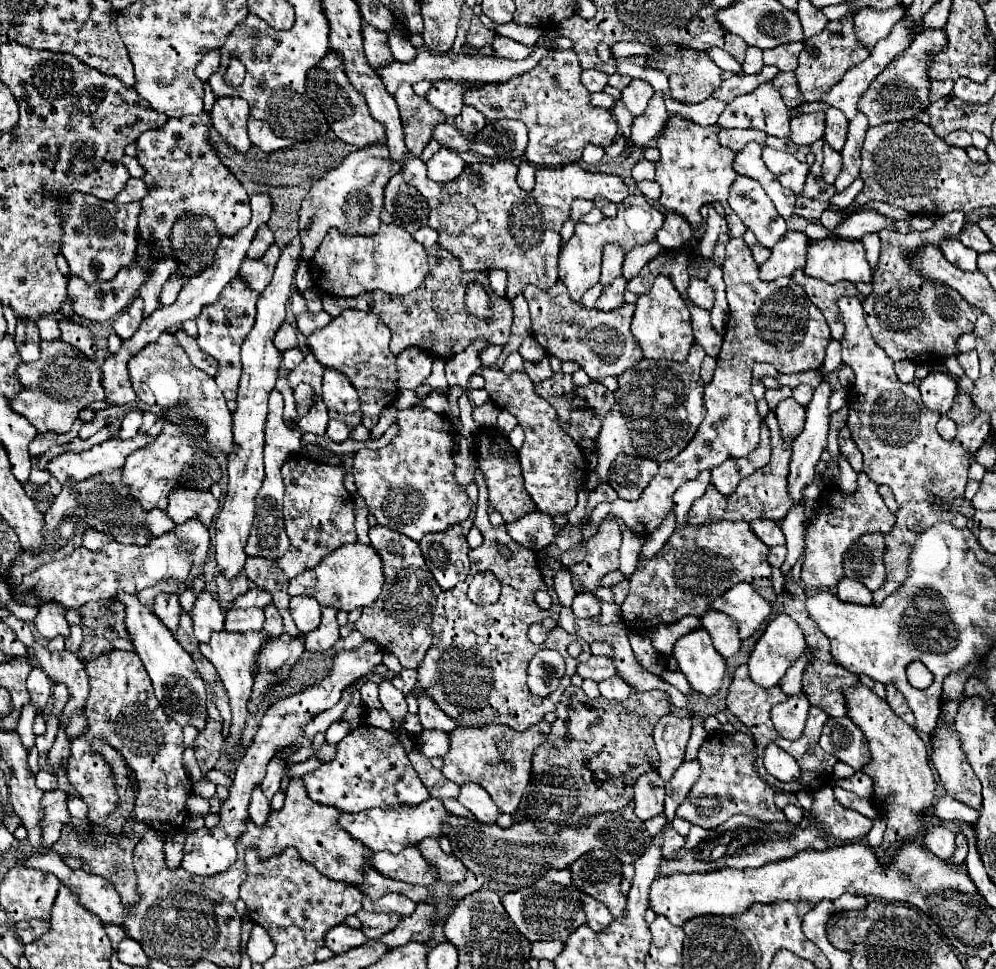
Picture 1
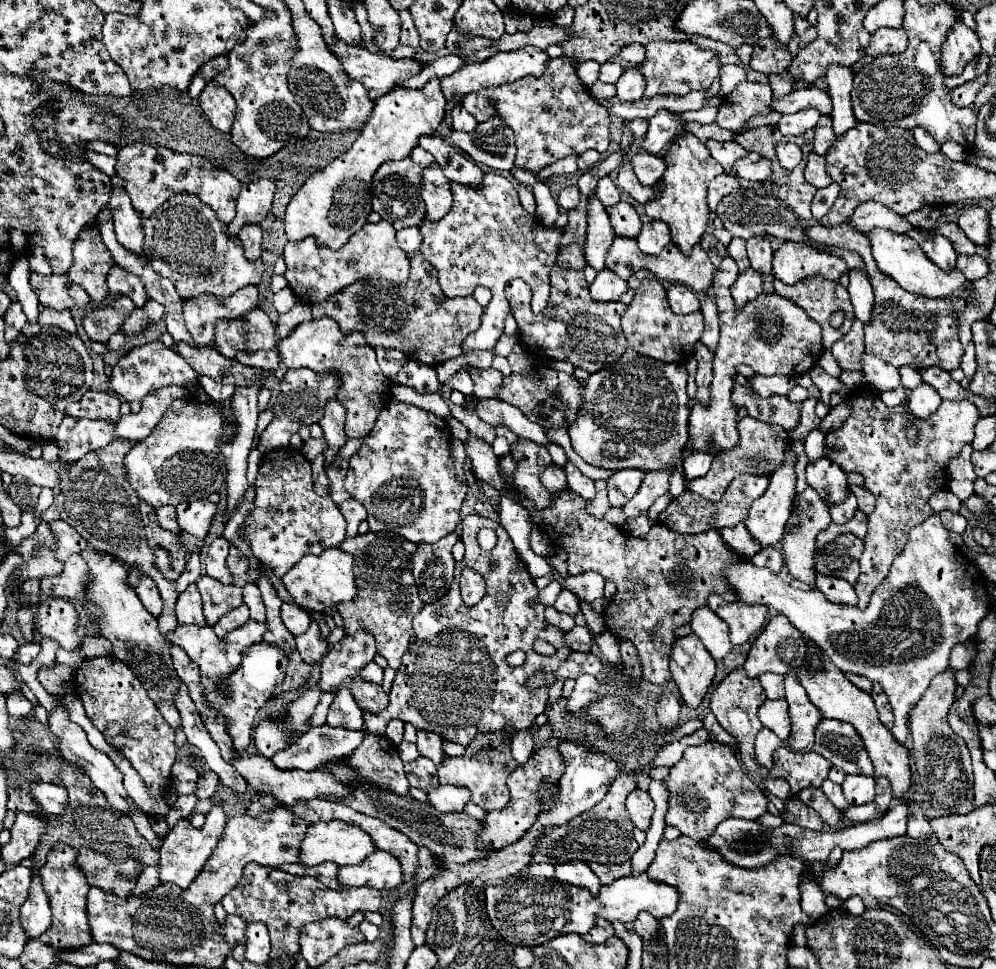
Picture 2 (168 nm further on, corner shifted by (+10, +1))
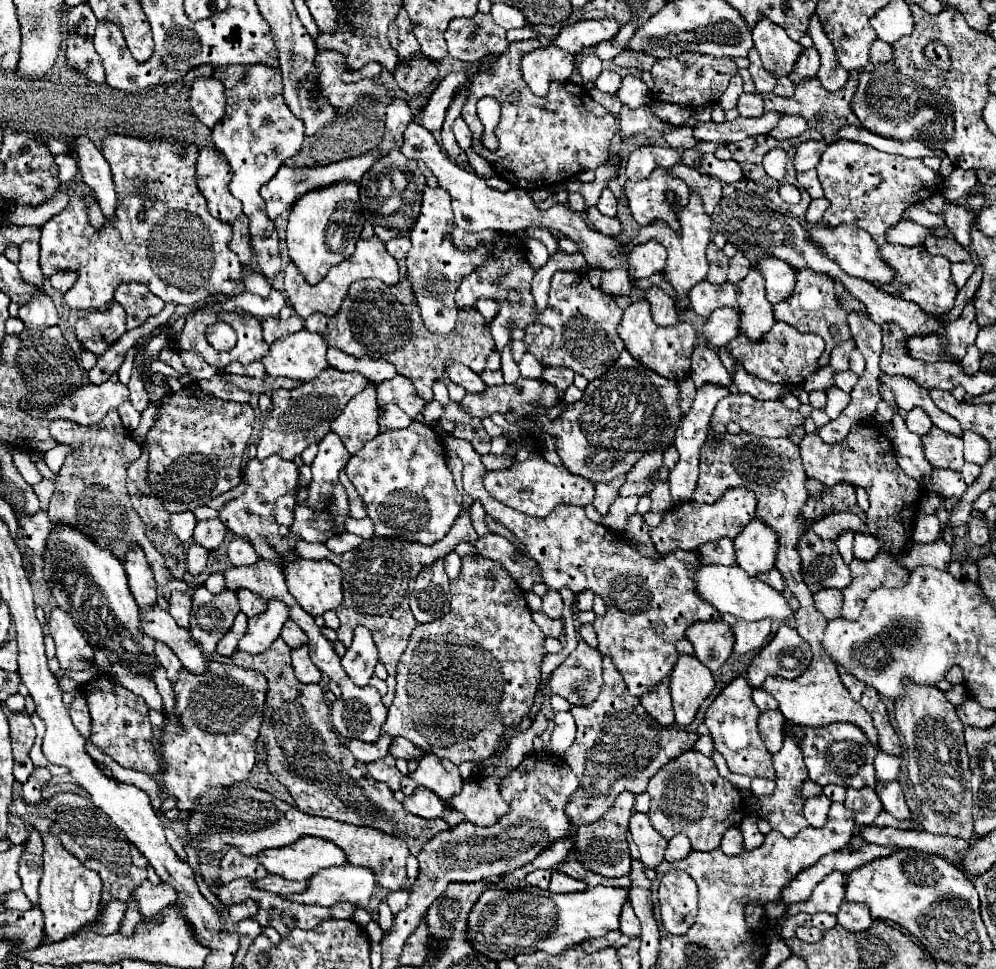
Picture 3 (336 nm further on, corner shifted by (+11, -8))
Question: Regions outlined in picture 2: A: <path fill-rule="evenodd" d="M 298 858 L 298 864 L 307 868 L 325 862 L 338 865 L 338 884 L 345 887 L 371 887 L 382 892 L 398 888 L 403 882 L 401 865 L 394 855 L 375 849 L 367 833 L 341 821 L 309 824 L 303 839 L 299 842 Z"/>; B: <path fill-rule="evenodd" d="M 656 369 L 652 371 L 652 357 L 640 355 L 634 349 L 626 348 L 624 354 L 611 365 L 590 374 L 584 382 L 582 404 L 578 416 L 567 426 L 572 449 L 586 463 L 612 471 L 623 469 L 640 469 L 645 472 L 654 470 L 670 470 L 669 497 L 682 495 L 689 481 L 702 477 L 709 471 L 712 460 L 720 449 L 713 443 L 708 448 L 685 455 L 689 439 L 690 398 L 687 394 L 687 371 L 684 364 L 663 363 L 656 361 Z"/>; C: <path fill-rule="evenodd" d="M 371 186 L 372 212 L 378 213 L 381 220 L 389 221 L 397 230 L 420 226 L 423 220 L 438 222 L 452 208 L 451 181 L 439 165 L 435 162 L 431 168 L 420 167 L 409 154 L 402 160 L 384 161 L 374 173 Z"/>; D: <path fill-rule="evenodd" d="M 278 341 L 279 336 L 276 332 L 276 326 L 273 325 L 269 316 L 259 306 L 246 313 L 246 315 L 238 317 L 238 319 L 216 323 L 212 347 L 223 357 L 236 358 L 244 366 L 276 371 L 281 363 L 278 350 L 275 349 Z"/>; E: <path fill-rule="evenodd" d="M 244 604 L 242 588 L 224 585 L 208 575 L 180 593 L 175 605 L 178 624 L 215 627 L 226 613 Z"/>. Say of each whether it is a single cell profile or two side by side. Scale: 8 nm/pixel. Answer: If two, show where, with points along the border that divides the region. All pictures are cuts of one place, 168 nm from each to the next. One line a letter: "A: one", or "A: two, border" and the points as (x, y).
A: two, border (377, 850), (370, 852), (356, 864), (339, 866)
B: two, border (684, 454), (682, 473), (686, 484)
C: two, border (423, 168), (419, 196), (424, 206), (423, 217), (425, 219)
D: two, border (274, 349), (261, 349), (254, 352), (239, 351), (235, 357)
E: two, border (195, 583), (200, 595), (202, 615), (207, 624)

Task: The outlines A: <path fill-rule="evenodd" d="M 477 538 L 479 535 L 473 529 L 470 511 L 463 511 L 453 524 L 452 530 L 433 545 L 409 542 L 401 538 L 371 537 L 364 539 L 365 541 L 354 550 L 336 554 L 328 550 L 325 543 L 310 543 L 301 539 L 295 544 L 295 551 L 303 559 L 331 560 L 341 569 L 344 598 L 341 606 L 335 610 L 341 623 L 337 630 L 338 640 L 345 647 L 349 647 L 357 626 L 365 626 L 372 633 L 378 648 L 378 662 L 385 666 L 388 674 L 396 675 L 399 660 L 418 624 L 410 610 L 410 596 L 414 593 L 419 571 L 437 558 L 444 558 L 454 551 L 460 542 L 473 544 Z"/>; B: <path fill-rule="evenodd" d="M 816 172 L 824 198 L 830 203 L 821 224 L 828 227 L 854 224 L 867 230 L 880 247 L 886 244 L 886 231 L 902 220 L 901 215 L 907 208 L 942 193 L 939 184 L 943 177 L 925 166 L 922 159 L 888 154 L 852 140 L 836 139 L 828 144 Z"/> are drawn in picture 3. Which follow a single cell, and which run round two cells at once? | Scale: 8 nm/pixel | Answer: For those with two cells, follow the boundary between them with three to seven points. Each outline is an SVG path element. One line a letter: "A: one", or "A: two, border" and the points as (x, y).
A: one
B: one

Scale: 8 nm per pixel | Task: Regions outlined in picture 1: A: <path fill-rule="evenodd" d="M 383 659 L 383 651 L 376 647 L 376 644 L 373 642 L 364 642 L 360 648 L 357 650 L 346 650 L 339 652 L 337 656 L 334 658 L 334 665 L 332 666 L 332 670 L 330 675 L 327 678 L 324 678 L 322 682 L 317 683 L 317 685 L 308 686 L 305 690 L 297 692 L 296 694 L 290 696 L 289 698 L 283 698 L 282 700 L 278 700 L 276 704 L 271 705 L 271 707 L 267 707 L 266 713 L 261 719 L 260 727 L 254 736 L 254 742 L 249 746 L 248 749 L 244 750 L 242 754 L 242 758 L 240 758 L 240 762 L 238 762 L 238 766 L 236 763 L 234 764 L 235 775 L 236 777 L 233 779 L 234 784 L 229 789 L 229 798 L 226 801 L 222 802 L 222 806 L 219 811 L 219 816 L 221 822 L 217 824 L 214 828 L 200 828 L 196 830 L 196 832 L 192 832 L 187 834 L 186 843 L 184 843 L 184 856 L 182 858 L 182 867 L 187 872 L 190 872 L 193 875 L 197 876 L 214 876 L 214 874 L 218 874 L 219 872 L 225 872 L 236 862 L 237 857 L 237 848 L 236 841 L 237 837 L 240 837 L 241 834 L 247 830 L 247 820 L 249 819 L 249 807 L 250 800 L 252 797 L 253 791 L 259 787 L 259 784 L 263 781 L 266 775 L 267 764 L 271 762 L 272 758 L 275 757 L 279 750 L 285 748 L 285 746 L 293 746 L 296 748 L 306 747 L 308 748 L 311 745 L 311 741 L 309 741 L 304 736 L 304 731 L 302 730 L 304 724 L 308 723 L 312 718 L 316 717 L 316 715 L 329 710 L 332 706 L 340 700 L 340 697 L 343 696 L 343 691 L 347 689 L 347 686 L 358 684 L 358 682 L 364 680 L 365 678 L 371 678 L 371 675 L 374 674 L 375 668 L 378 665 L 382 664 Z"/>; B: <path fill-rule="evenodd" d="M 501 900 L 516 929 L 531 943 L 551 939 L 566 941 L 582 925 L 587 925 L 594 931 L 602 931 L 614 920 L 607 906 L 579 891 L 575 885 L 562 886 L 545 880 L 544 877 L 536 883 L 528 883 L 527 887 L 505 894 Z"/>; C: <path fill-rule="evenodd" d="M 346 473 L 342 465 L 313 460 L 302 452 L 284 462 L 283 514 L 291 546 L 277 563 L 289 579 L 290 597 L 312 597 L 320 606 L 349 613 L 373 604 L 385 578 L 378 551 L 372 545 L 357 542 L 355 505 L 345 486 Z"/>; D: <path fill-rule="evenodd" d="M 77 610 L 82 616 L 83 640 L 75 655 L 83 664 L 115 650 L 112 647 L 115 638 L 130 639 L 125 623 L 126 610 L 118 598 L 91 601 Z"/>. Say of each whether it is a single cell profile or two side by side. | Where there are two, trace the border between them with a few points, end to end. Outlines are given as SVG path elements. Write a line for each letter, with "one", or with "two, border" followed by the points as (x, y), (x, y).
A: one
B: two, border (579, 891), (580, 905), (586, 924)
C: two, border (356, 541), (337, 547), (316, 565), (305, 569), (289, 579)
D: one

